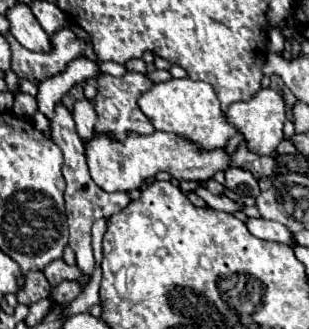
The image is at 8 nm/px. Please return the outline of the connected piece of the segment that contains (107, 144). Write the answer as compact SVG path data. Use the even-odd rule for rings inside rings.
M153 131L151 135L137 135L137 133L127 133L123 141L115 139L111 133L93 133L91 139L85 141L85 157L87 165L91 171L93 181L105 189L105 191L133 191L143 185L147 177L155 177L159 171L169 173L177 181L207 181L211 179L217 171L225 171L231 165L239 165L247 171L251 171L257 179L259 177L271 177L273 171L285 173L287 171L287 161L293 159L293 155L283 155L281 165L273 155L269 157L255 157L255 153L247 153L243 149L243 143L239 145L237 153L229 157L223 149L215 149L209 153L201 153L195 143L185 141L183 137L175 137L173 133L163 133L163 131Z

